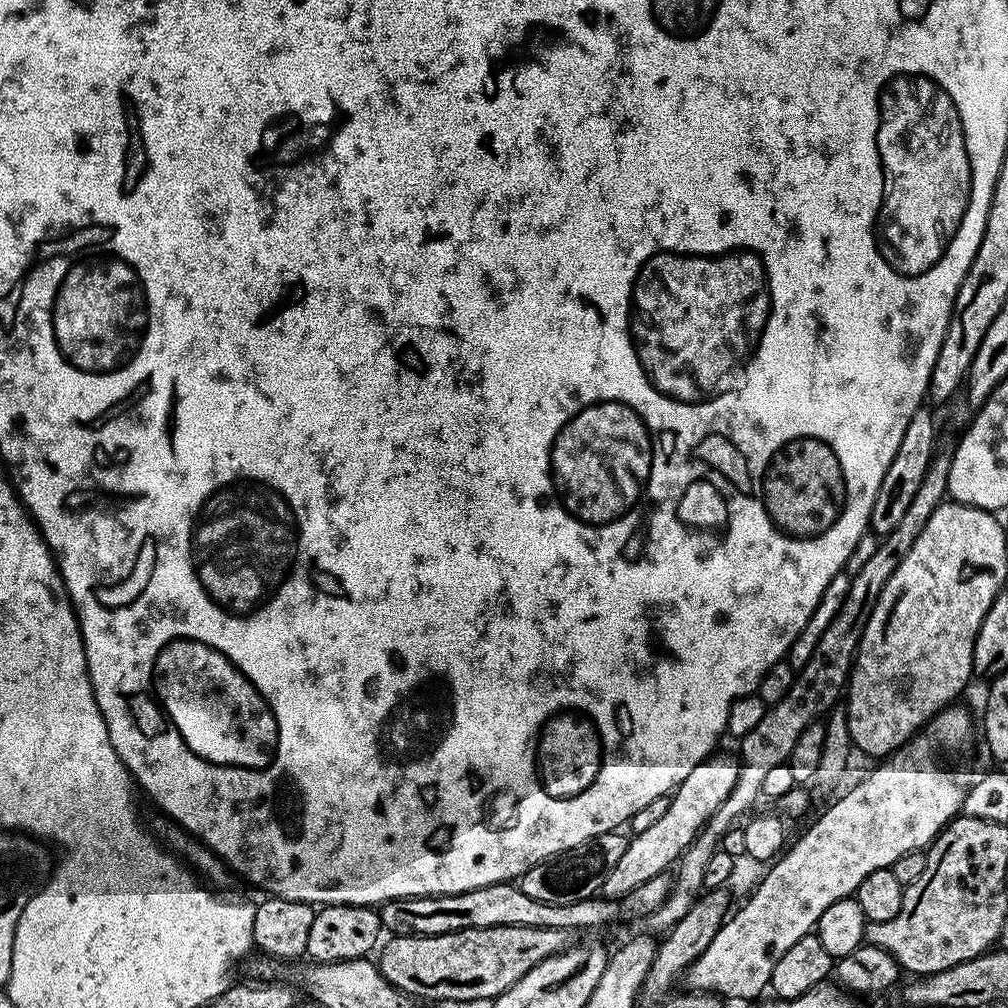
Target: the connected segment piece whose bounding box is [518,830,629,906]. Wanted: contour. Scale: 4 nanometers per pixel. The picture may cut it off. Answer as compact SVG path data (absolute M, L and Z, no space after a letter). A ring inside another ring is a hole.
M617 830L598 834L582 842L582 846L574 846L549 860L530 866L530 870L523 872L518 881L522 894L537 902L550 902L550 906L570 906L570 902L582 902L601 895L606 878L613 872L622 854L626 854L629 837L622 833L623 831Z

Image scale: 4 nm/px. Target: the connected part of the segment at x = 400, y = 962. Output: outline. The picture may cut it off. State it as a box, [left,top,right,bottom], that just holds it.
[378,926,577,1002]

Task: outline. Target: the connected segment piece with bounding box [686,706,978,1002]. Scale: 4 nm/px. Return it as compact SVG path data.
M949 706L943 708L941 712L936 713L923 729L916 733L903 748L899 749L891 757L892 764L884 764L888 762L880 762L876 769L869 774L865 780L860 780L845 796L840 796L796 841L787 845L786 851L771 865L772 868L760 880L760 885L756 888L756 893L737 910L736 913L729 915L724 923L714 934L714 938L710 942L710 946L706 946L704 953L688 967L686 973L687 987L693 992L710 992L725 1001L731 1000L752 1000L755 1001L761 995L760 991L767 989L772 982L774 974L774 966L778 966L778 958L782 958L782 954L786 954L786 950L790 950L790 946L794 946L794 942L798 942L798 938L809 935L815 929L817 922L822 918L822 914L826 910L826 906L834 906L834 902L849 899L855 893L856 887L862 882L862 878L866 878L866 874L874 874L874 870L879 868L891 868L894 862L898 862L898 858L902 858L902 854L907 852L918 852L927 849L932 841L936 839L944 830L945 824L950 823L953 818L963 809L964 793L966 784L960 781L960 776L956 772L951 772L946 765L940 761L940 748L957 748L960 752L968 752L972 748L972 739L977 739L978 732L972 729L972 716L964 708L956 708L957 706Z

